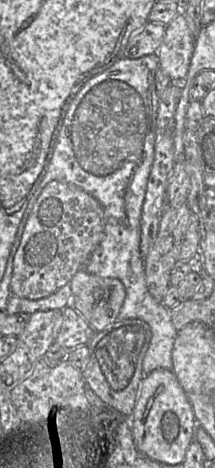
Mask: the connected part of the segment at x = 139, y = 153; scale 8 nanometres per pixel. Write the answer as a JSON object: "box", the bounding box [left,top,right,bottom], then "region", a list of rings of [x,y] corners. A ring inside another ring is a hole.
{"box":[42,54,178,375],"region":[[[156,54],[138,59],[123,57],[102,73],[86,81],[69,99],[61,114],[49,152],[48,167],[42,179],[42,185],[50,181],[74,185],[101,204],[106,220],[104,236],[83,269],[92,275],[120,280],[125,287],[126,297],[118,319],[138,319],[150,326],[152,338],[143,360],[144,375],[157,369],[172,371],[172,352],[178,334],[169,308],[157,301],[147,288],[145,258],[140,251],[142,208],[155,156],[156,120],[159,107],[155,75],[158,69],[159,58]]]}

